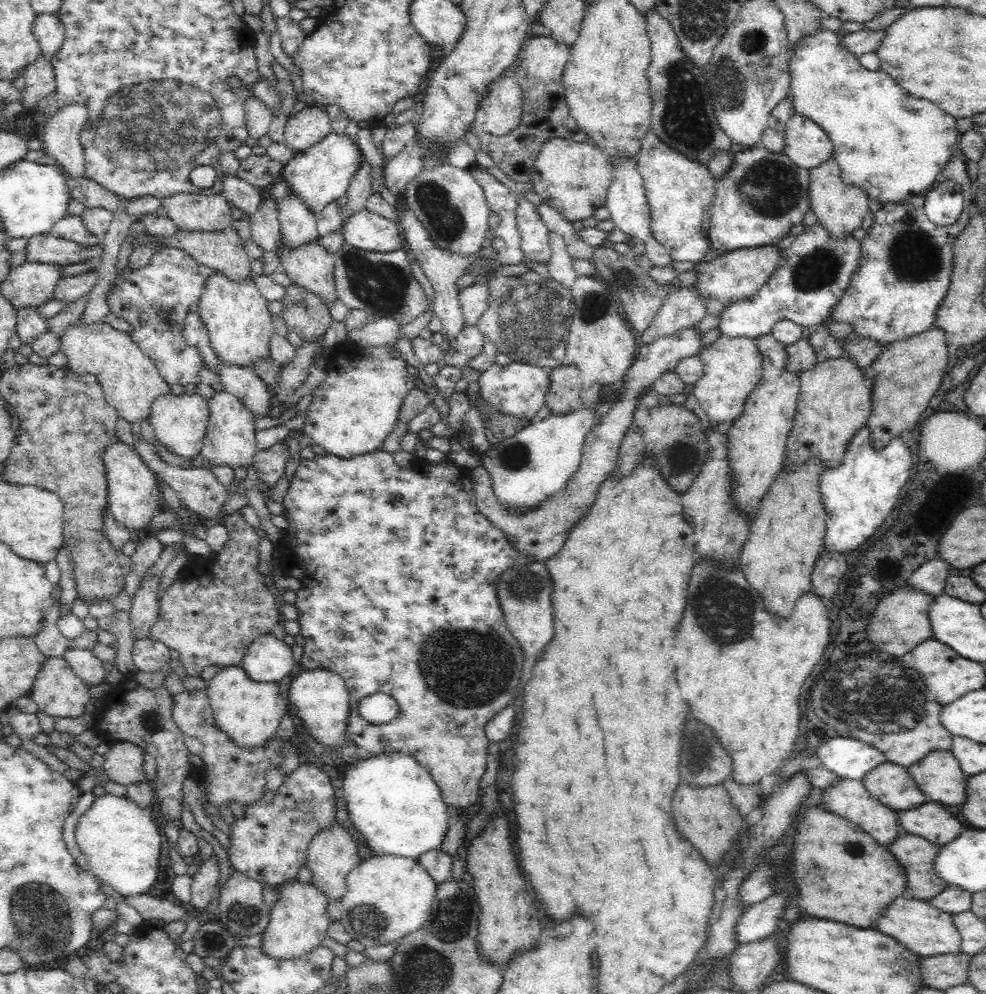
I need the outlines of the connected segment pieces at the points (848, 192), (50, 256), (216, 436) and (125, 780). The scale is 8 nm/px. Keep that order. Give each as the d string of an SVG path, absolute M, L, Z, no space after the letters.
M829 158L816 168L809 170L809 210L814 214L816 223L823 225L834 237L842 237L861 227L864 216L869 213L867 193L858 185L848 185L842 181L839 165Z
M50 233L30 237L23 248L25 262L40 264L78 264L89 258L96 258L101 251L101 244L80 248L71 240L58 238Z
M226 391L216 392L208 405L209 423L201 450L203 460L207 460L211 466L226 466L232 471L237 468L250 470L253 466L254 456L260 452L254 437L257 431L254 429L254 420L257 418L250 411L244 409L238 399L232 397L232 394Z
M126 741L118 742L106 751L101 774L110 782L130 786L146 782L146 773L142 768L142 748Z

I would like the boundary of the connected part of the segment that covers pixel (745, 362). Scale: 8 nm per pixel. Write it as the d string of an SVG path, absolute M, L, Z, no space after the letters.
M719 337L712 346L702 348L697 354L702 362L703 375L692 386L692 396L706 412L714 424L719 422L733 423L744 410L746 400L759 383L763 373L762 355L756 347L756 340L750 337Z

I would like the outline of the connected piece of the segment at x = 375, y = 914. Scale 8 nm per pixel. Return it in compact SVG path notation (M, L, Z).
M398 856L372 857L370 860L362 861L348 873L346 882L345 896L340 901L342 904L340 922L352 940L360 942L365 948L397 942L422 928L429 918L437 890L436 882L428 876L419 862Z

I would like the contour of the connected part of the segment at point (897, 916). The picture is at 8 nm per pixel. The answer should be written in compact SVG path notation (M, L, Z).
M905 895L894 900L892 908L880 920L878 928L884 934L888 934L890 938L896 938L896 942L900 943L901 946L906 946L906 950L914 955L923 958L958 955L961 954L961 936L956 930L956 925L952 922L952 916L953 914L930 904L929 901L916 898L912 900Z

